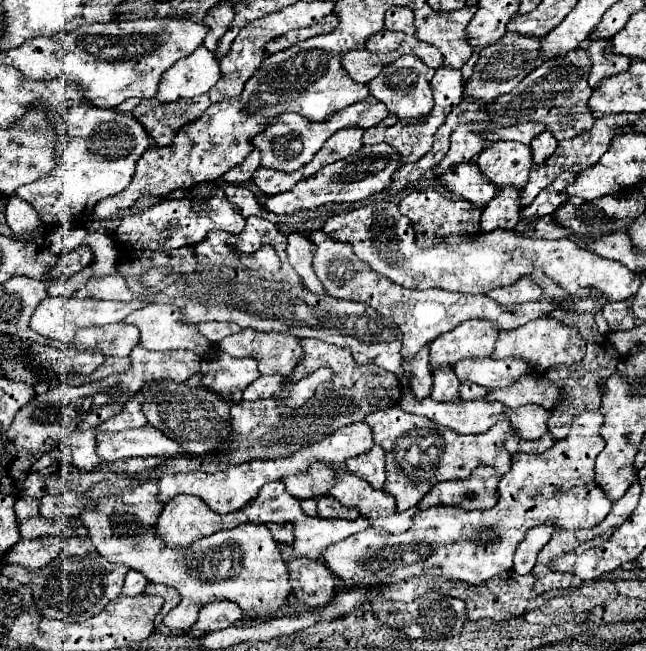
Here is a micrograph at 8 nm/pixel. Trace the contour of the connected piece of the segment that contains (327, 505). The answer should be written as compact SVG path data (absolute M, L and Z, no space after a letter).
M332 496L318 498L318 514L320 514L320 518L344 518L344 520L356 520L358 518L356 506L352 506L352 508L342 506Z

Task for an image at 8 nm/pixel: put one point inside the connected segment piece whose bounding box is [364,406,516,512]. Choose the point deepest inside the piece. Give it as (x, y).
(416, 460)

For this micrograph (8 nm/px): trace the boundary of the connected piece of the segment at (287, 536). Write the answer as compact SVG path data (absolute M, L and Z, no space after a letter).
M266 524L268 530L272 532L274 540L278 544L292 544L294 542L294 534L292 534L292 524Z

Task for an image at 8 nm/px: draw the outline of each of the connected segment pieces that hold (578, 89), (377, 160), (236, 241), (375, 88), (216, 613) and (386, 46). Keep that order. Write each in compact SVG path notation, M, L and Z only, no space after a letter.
M584 48L572 50L572 54L566 54L564 58L550 58L548 62L542 62L542 66L530 72L518 88L486 104L490 122L496 122L500 126L512 126L530 120L542 122L548 126L556 140L570 140L582 134L594 124L592 112L586 110L586 102L592 96L592 90L588 86L590 68L592 60Z
M384 142L376 146L362 146L358 154L350 154L344 160L324 166L312 178L300 180L292 190L268 196L260 204L274 214L290 214L294 210L320 208L330 202L360 202L374 194L380 194L392 182L392 176L398 170L400 170L400 154L392 146Z
M250 216L246 222L244 232L228 234L228 232L210 232L206 234L204 242L198 246L198 264L208 268L214 266L214 254L250 254L256 252L262 244L274 246L280 260L286 258L286 236L280 228L266 218Z
M402 56L390 66L386 66L378 78L374 78L368 88L372 96L382 100L392 114L396 114L400 120L406 122L416 122L416 118L424 118L428 110L432 110L432 90L430 90L430 80L434 76L434 70L420 62L416 56Z
M212 602L201 608L196 628L203 632L222 630L242 618L242 610L232 602Z
M382 30L380 34L376 34L374 38L368 40L366 50L370 52L390 52L396 50L404 40L402 32L390 32L390 30Z

